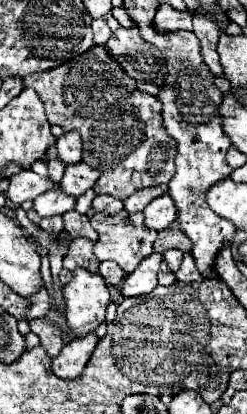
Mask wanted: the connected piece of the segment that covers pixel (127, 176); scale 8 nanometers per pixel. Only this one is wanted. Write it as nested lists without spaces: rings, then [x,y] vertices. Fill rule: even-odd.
[[[94,45],[90,51],[82,53],[82,57],[76,57],[74,61],[68,61],[50,71],[26,75],[22,81],[24,87],[32,87],[38,93],[38,97],[46,105],[48,121],[52,125],[60,125],[64,131],[78,131],[82,135],[84,141],[82,161],[86,161],[90,167],[100,171],[100,179],[92,187],[96,195],[110,195],[120,201],[126,201],[138,189],[156,187],[172,179],[176,171],[174,141],[170,141],[166,129],[162,129],[160,101],[154,95],[138,91],[136,89],[138,83],[126,77],[126,73],[122,73],[120,65],[112,61],[112,57],[106,53],[104,47]]]

